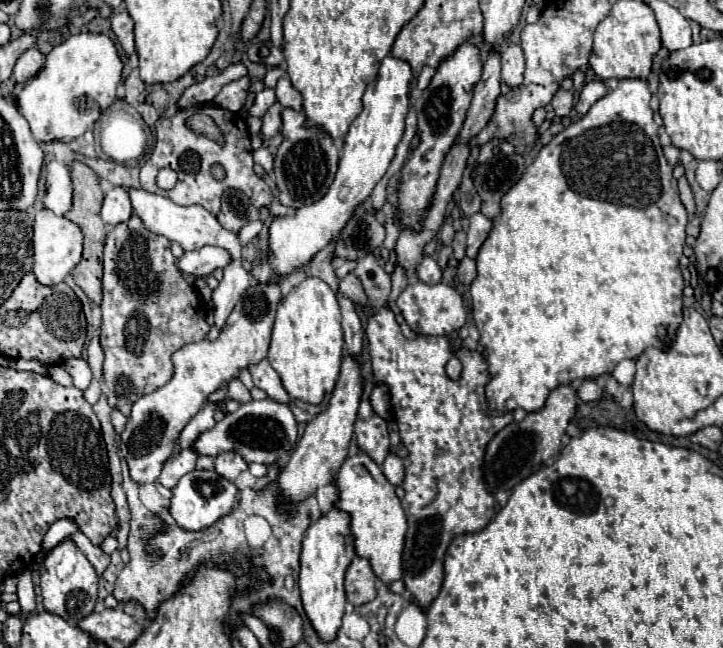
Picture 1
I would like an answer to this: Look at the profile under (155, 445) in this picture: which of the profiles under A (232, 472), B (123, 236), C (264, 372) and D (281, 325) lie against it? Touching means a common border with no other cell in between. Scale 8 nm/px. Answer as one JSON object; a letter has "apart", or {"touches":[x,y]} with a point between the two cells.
{"A":"apart","B":{"touches":[169,379]},"C":{"touches":[257,361]},"D":{"touches":[272,327]}}

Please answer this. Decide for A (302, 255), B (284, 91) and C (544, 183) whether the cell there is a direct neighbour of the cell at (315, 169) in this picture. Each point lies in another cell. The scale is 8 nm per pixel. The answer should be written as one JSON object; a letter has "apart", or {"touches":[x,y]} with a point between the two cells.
{"A":{"touches":[329,185]},"B":{"touches":[293,108]},"C":"apart"}

